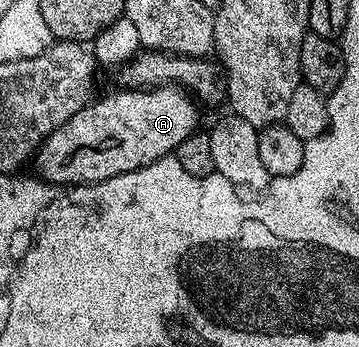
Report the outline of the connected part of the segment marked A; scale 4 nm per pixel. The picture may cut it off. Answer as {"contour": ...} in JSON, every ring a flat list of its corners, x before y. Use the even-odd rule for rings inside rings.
{"contour":[[172,85,147,90,117,88,114,94,99,98,55,128,36,150,35,162,41,173,38,175,44,181,72,188,135,172,155,160,170,157,198,129,194,99]]}

